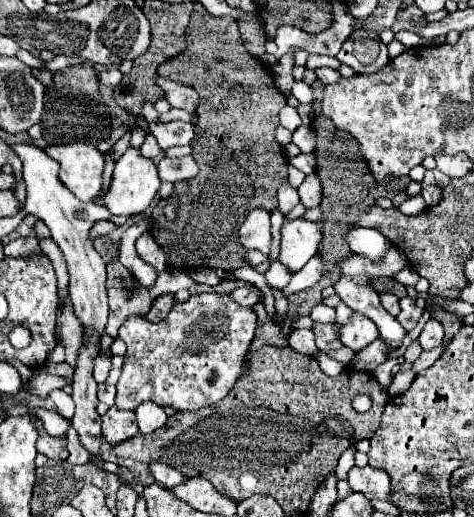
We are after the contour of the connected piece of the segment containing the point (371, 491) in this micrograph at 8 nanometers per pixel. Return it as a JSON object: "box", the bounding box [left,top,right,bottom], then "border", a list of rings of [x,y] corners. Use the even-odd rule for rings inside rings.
{"box":[348,467,392,501],"border":[[[352,467],[348,473],[348,483],[354,491],[362,491],[368,499],[392,501],[392,483],[390,475],[374,467]]]}

